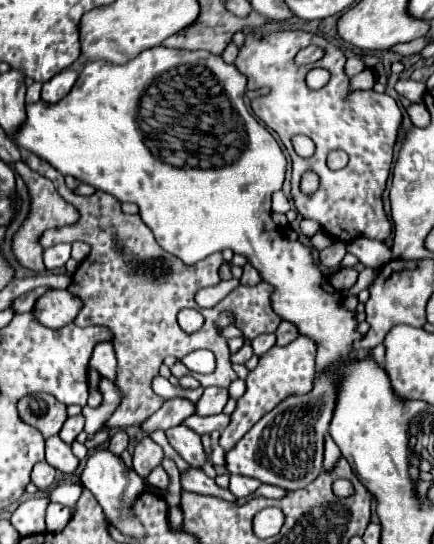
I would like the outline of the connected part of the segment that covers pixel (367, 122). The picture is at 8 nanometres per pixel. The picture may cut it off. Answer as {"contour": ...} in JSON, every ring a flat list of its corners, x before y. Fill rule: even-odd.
{"contour":[[282,30,264,36,262,40,246,36,246,44,238,54,236,68,244,76,248,76,248,88,270,88,268,96,252,100,252,110,266,124,266,128,274,130,280,136,286,150,290,152,292,200,296,210,304,218,316,220,334,240,350,242,358,236,386,240,392,230,382,208,382,192,390,174,402,112,396,100,388,94,380,94,376,90,352,92,348,76,344,74,344,60,344,52,318,34,302,30],[308,44,324,46,326,58,308,66,294,64,298,50,306,48],[312,68,326,68,332,74,330,82,320,90,310,90,306,86,306,74],[294,134,306,134,314,140,316,154,312,158,304,160,294,152,290,142],[334,149,343,149,350,156,348,166,342,172,332,172,326,166,326,156],[304,170,316,170,316,174,320,176,320,188,312,196,302,194,298,188]]}

